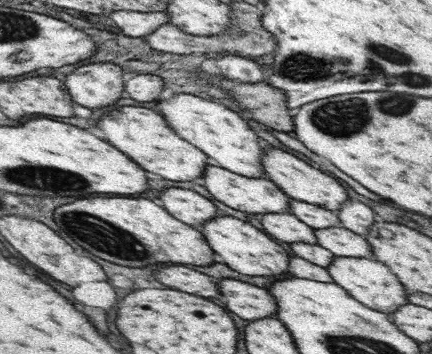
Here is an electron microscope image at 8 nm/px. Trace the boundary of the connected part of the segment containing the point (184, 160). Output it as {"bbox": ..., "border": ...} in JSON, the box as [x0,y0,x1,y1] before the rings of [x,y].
{"bbox":[97,106,207,182],"border":[[[119,106],[117,110],[107,112],[99,122],[97,128],[101,130],[101,136],[107,136],[115,148],[123,148],[131,160],[139,160],[147,172],[159,174],[167,180],[173,182],[187,182],[201,178],[205,166],[207,166],[207,156],[191,146],[189,142],[181,140],[163,120],[162,113],[153,111],[153,109],[139,106]]]}

